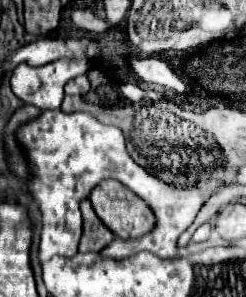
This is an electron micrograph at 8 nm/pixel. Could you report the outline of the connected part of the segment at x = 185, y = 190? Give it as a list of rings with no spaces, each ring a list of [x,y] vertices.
[[[42,110],[38,118],[16,130],[16,140],[30,166],[26,190],[42,214],[42,236],[38,250],[40,262],[46,262],[52,256],[68,258],[78,252],[82,218],[76,220],[74,212],[80,214],[80,202],[88,198],[90,192],[106,178],[120,180],[126,188],[144,198],[156,214],[156,228],[150,234],[136,240],[114,240],[100,252],[102,256],[118,260],[142,250],[152,252],[160,258],[176,258],[178,236],[196,218],[204,196],[210,196],[218,186],[216,180],[196,182],[190,186],[174,186],[160,182],[128,156],[126,140],[120,128],[102,124],[88,112],[64,114],[62,110]]]

